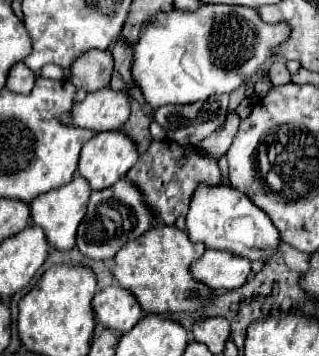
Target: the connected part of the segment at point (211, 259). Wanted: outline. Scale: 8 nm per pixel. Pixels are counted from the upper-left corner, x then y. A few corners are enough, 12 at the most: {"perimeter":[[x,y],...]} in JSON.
{"perimeter":[[206,250],[192,276],[212,290],[240,288],[250,260]]}

